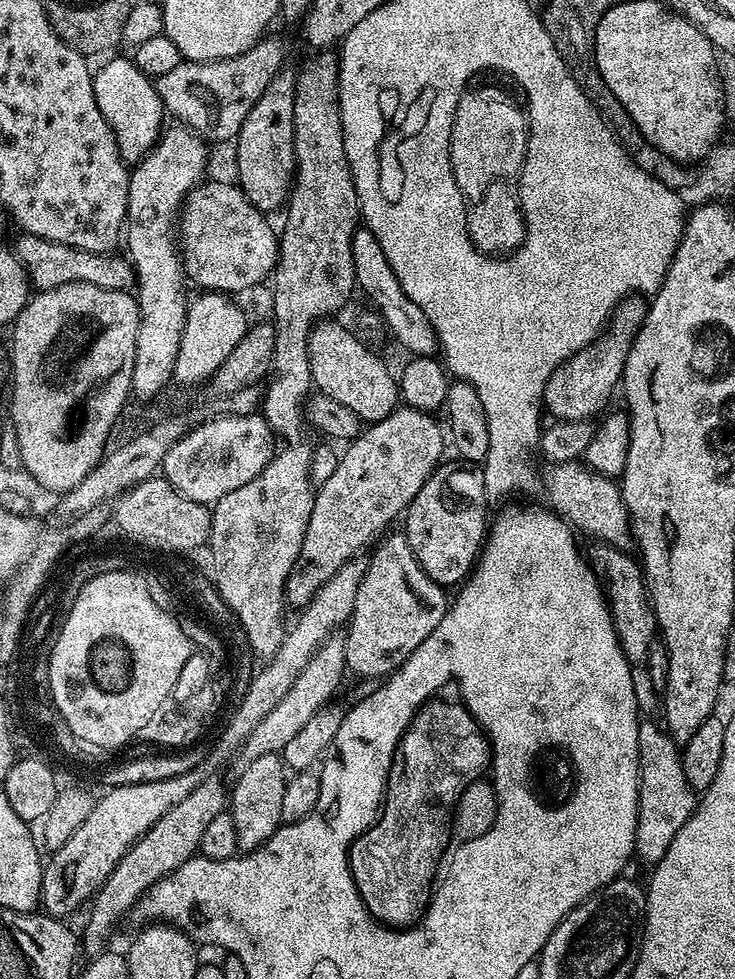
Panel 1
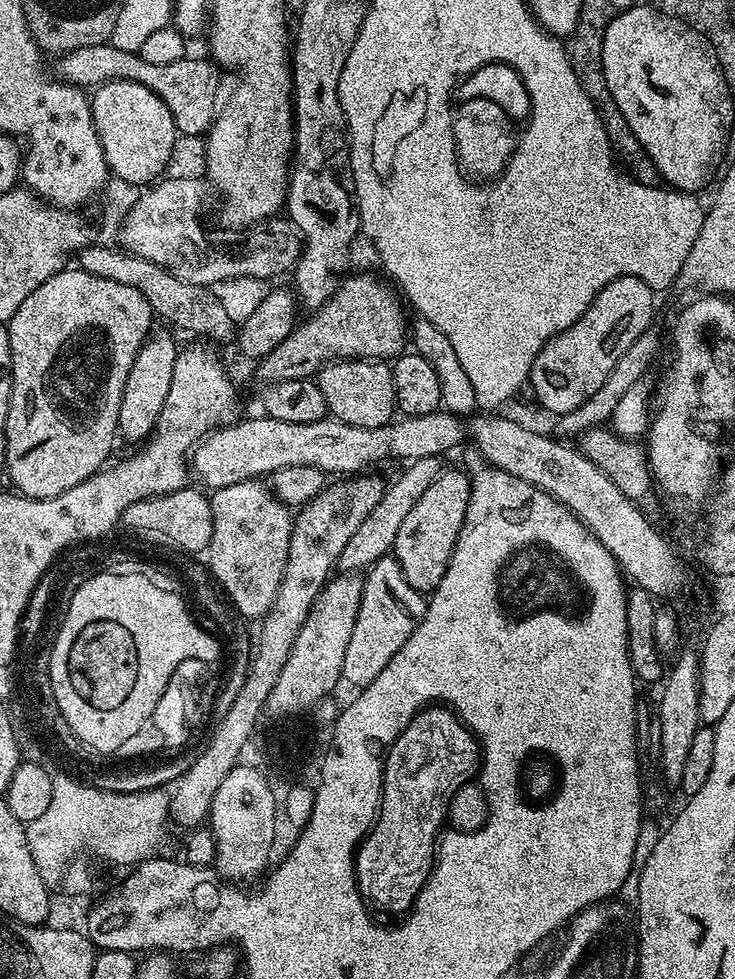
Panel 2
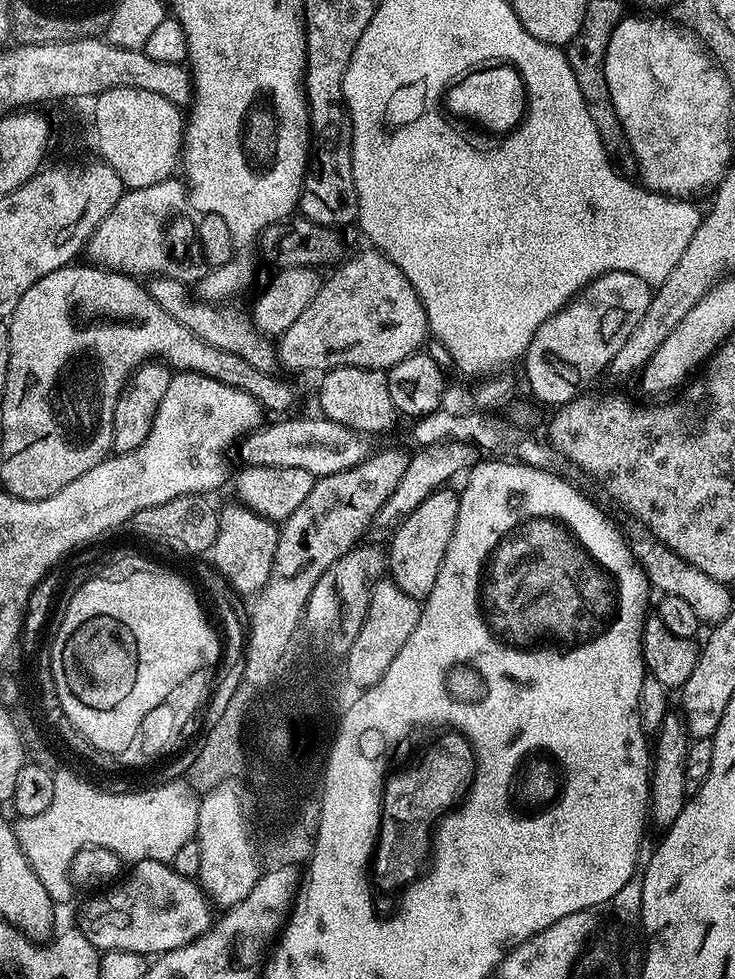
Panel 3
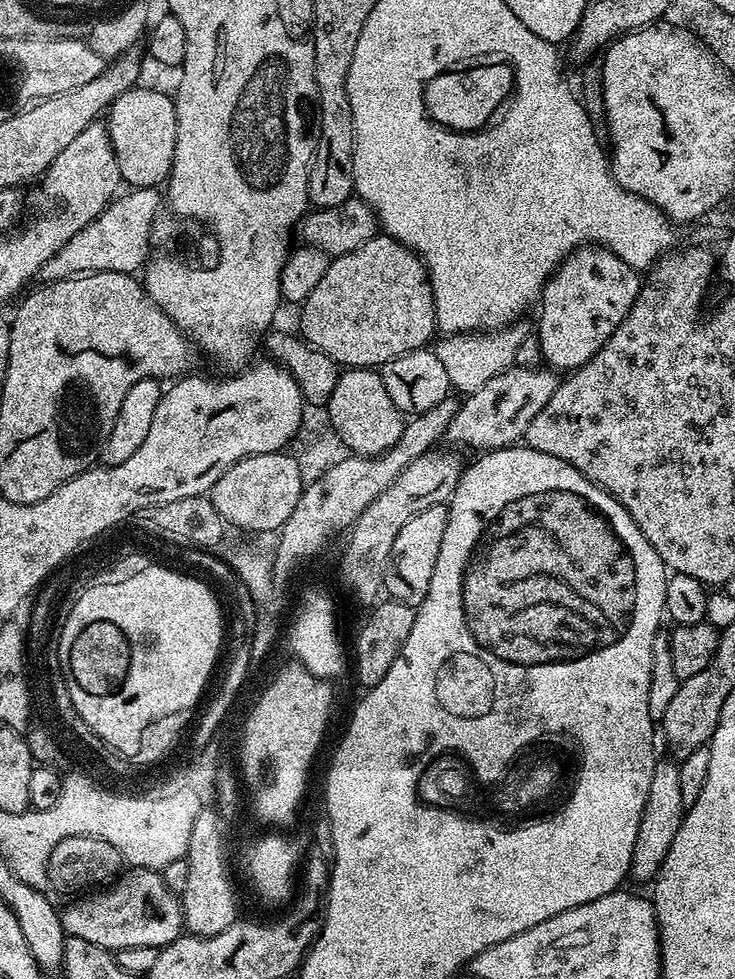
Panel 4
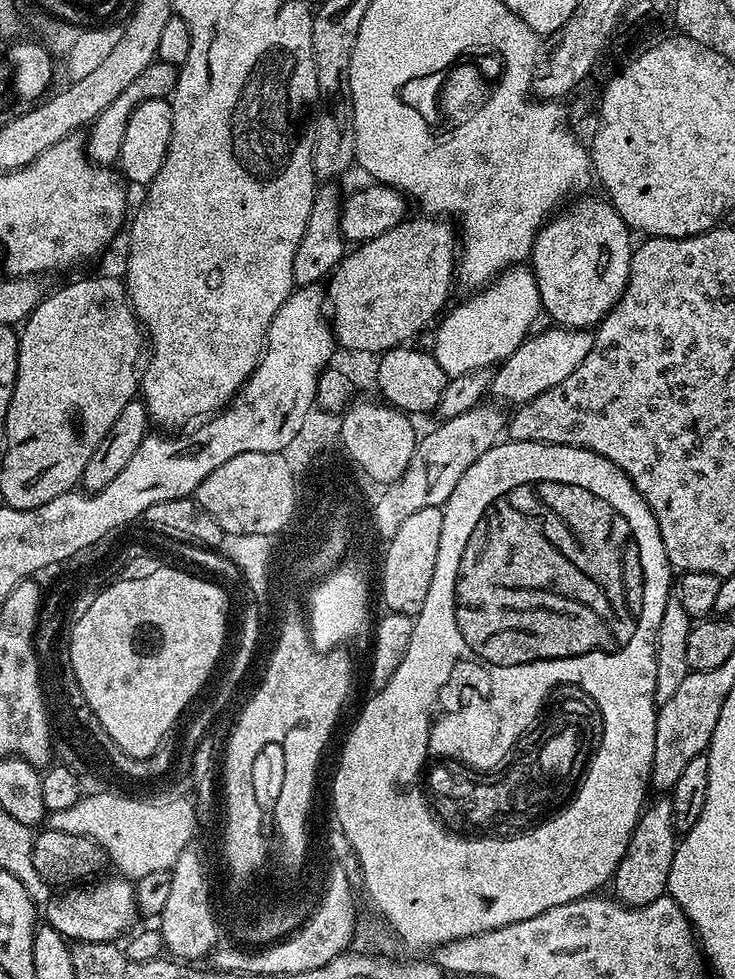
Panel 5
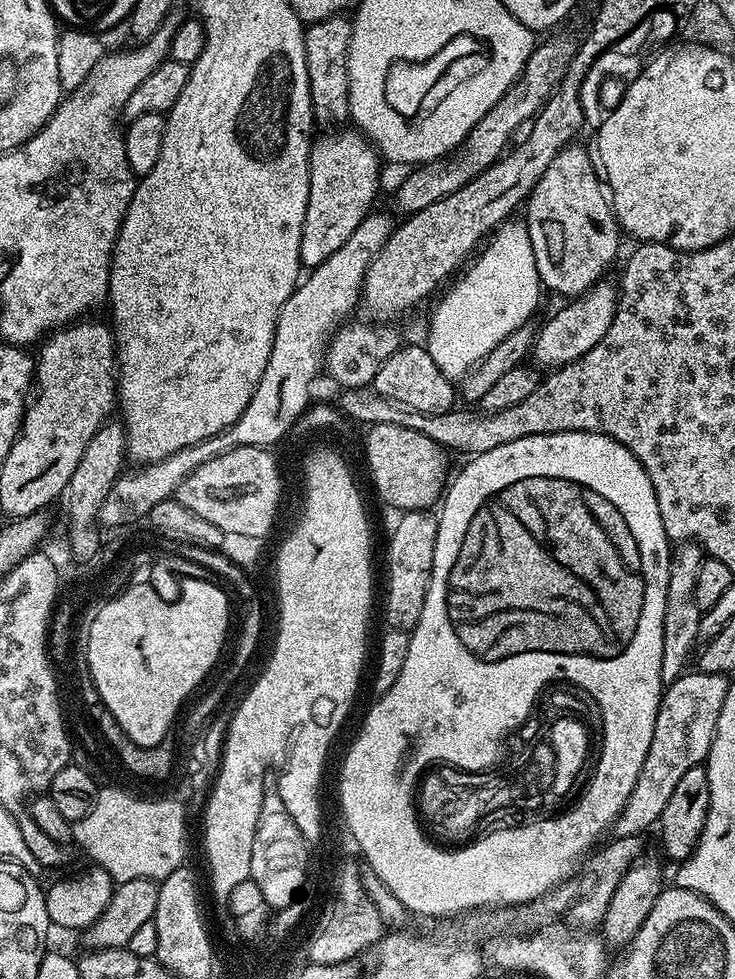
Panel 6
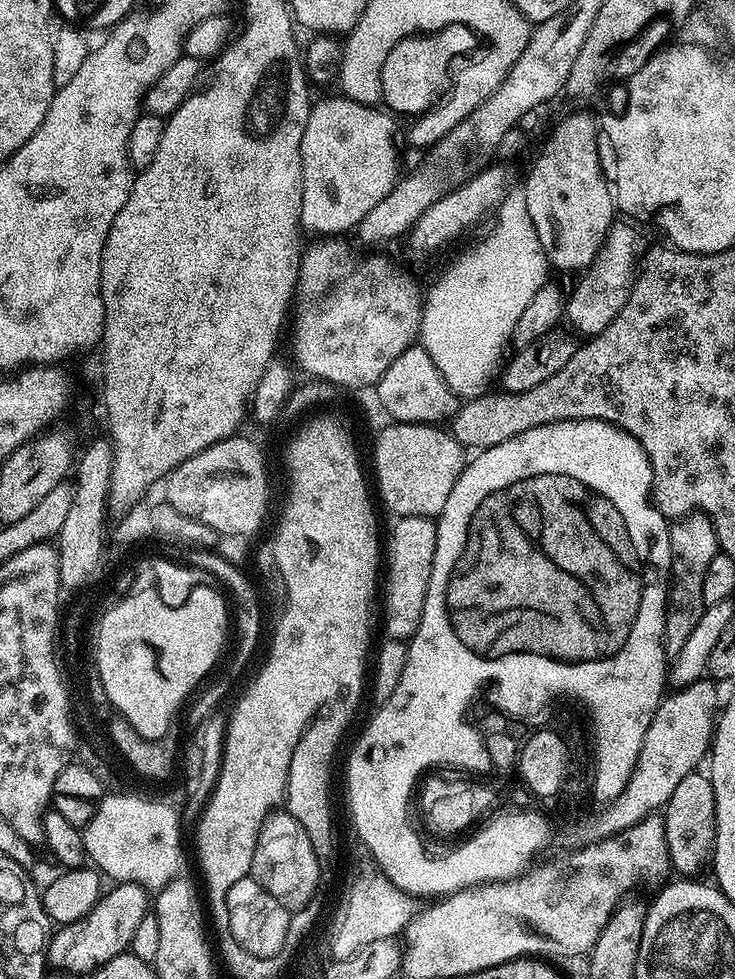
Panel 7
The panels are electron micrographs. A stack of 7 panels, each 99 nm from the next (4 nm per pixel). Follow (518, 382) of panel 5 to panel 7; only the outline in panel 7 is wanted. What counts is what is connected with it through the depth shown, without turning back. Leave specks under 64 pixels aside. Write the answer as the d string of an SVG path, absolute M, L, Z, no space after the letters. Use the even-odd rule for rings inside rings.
M614 222L594 258L590 267L583 269L580 281L573 286L572 292L566 296L566 320L573 324L573 329L578 328L585 332L585 337L597 336L626 306L632 293L632 286L636 283L638 269L642 264L642 247L640 236L636 233L637 225L632 222L620 224Z

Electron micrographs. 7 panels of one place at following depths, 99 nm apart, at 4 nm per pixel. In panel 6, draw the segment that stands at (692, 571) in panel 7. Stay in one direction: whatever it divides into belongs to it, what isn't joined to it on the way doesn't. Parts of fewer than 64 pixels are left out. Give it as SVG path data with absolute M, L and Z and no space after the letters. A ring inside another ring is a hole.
M680 542L671 549L668 561L668 585L666 586L666 614L662 626L662 682L673 684L675 680L685 675L689 667L688 659L693 659L700 635L701 610L698 602L694 602L694 582L698 580L698 566L706 558L706 553L695 542ZM696 644L696 645L695 645ZM692 647L693 652L692 652ZM685 667L685 668L684 668Z

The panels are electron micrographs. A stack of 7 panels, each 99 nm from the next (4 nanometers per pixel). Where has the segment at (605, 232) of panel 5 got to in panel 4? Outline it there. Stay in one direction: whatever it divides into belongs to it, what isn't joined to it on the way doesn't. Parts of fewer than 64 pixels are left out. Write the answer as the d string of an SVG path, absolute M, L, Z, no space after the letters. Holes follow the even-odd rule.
M585 246L569 254L544 285L538 301L540 329L537 332L535 329L534 336L540 339L543 363L553 370L575 370L590 362L590 358L594 358L594 354L598 354L601 346L608 341L610 334L618 330L622 318L630 314L630 306L634 306L636 295L642 287L641 277L639 280L636 276L639 276L637 269L619 260L609 248L603 246Z

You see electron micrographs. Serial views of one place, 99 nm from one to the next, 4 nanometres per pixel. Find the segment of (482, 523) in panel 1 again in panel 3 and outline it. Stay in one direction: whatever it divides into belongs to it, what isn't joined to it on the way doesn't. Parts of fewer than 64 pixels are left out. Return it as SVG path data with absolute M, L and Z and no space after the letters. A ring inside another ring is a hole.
M448 486L437 488L410 515L405 516L391 533L392 545L386 548L386 568L392 583L410 594L410 598L421 602L427 600L430 590L436 588L438 570L442 570L442 562L446 558L446 546L450 546L450 538L454 538L460 497L450 489Z

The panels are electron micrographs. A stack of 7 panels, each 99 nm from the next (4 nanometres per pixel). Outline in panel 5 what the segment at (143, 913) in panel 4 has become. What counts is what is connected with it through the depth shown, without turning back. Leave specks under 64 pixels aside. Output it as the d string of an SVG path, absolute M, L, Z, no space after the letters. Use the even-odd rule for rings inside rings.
M112 874L109 880L97 879L97 884L72 886L61 896L56 896L48 905L43 905L42 912L46 915L46 923L54 930L61 932L72 942L109 942L119 941L129 931L128 927L138 917L136 906L136 889L131 879L119 874ZM92 884L92 885L91 885ZM88 887L89 888L84 888ZM125 931L125 932L124 932ZM124 932L124 933L123 933Z

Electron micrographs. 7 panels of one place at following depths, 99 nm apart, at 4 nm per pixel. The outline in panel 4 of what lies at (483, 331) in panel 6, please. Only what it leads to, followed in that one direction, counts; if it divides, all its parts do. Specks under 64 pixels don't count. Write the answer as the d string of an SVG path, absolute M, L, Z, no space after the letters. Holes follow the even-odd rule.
M517 322L483 334L448 336L440 345L435 345L434 351L438 362L442 362L446 370L449 385L457 393L467 394L478 390L478 386L486 386L486 382L494 378L494 374L502 374L507 368L513 367L517 363L516 355L519 354L527 336L530 336L530 328L528 332L524 322Z

